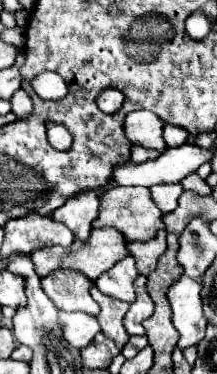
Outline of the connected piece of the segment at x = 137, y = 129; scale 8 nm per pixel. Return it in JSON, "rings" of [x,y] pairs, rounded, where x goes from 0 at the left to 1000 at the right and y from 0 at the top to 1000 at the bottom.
{"rings":[[[613,297],[576,313],[576,361],[604,382],[659,382],[659,393],[714,393],[760,404],[770,388],[742,366],[751,324],[696,297]]]}

